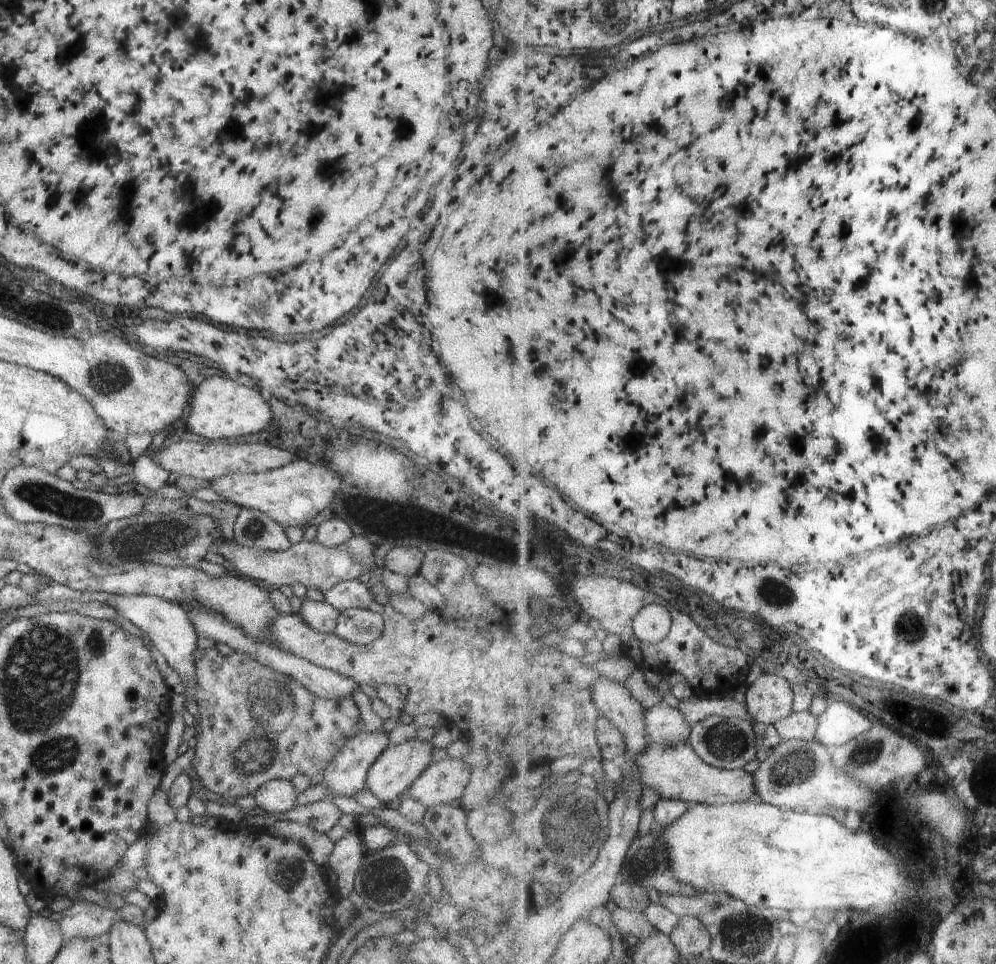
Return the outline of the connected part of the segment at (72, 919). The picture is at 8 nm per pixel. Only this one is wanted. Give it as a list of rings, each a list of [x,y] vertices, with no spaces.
[[[80,900],[63,910],[62,918],[57,924],[64,938],[63,944],[66,944],[72,938],[105,939],[108,930],[120,920],[136,924],[142,929],[144,911],[134,904],[125,904],[117,911],[112,911],[96,903]]]

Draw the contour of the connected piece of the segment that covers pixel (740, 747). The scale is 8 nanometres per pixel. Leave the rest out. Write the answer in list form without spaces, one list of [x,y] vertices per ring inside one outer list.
[[[712,715],[693,727],[691,745],[708,764],[721,769],[743,769],[746,764],[759,758],[755,722],[739,717],[726,718]]]

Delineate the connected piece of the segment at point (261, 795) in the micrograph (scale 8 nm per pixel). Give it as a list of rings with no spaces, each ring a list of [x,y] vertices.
[[[284,779],[265,782],[251,794],[256,806],[268,814],[282,814],[293,809],[298,797],[292,782]]]

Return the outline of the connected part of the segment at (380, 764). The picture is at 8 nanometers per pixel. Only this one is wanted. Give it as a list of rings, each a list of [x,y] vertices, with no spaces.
[[[418,737],[407,740],[403,744],[389,745],[368,770],[365,786],[368,786],[368,790],[384,803],[392,802],[398,796],[404,797],[412,783],[429,767],[432,750],[430,740],[426,741]]]

